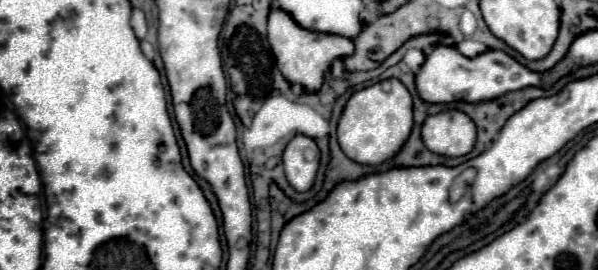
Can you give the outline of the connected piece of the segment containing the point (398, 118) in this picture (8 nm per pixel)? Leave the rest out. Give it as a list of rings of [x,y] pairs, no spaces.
[[[385,79],[371,87],[355,91],[345,103],[343,115],[337,125],[337,139],[343,153],[349,159],[367,165],[379,165],[391,159],[411,133],[413,127],[411,109],[413,109],[411,95],[399,79]]]

